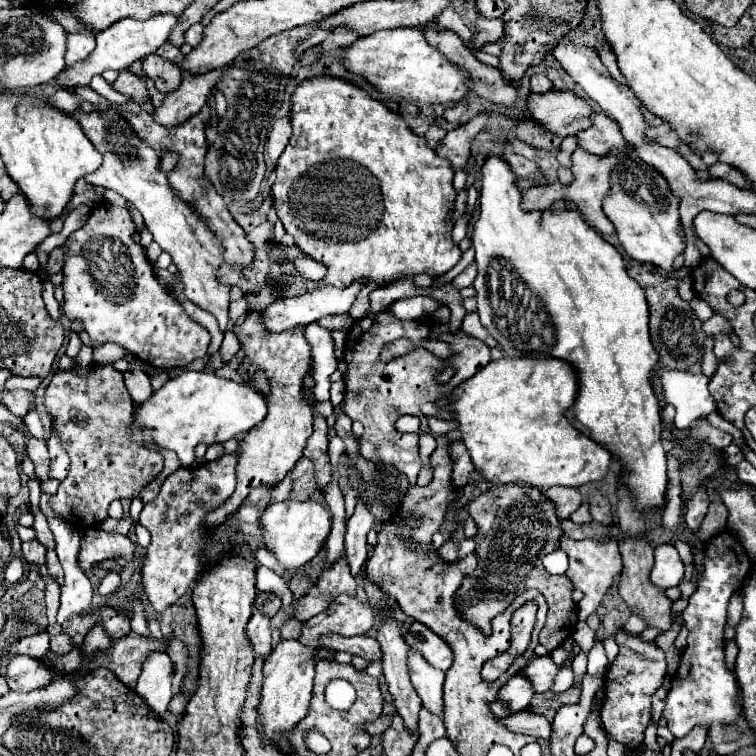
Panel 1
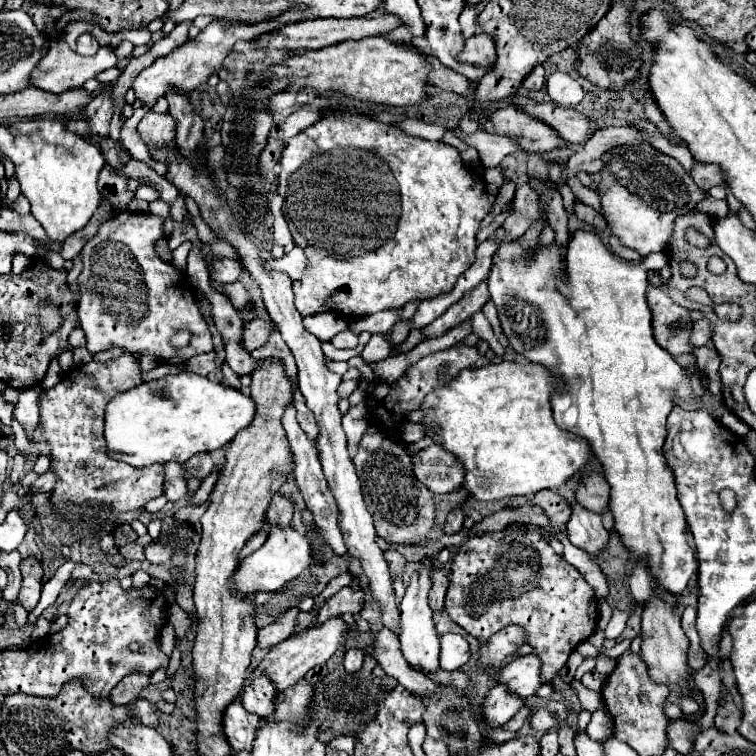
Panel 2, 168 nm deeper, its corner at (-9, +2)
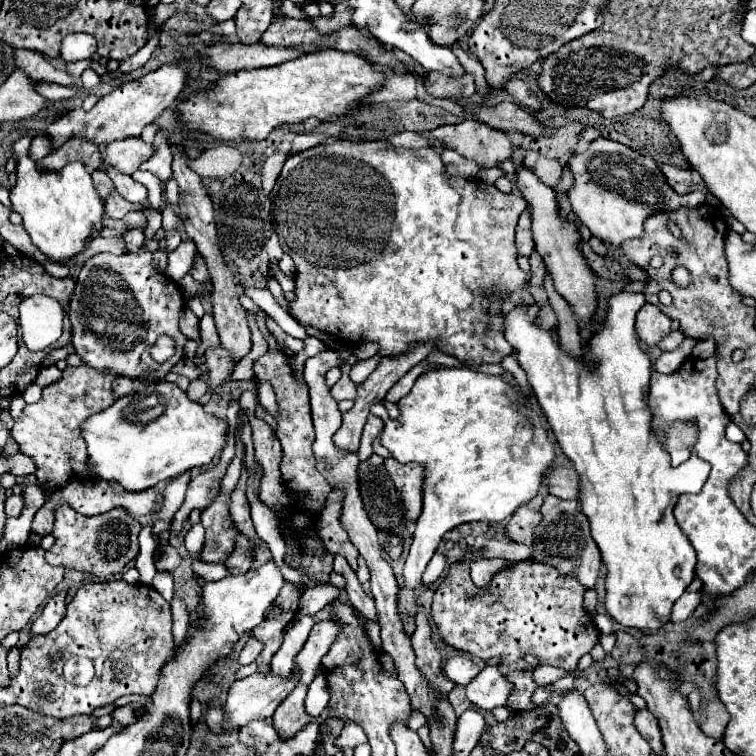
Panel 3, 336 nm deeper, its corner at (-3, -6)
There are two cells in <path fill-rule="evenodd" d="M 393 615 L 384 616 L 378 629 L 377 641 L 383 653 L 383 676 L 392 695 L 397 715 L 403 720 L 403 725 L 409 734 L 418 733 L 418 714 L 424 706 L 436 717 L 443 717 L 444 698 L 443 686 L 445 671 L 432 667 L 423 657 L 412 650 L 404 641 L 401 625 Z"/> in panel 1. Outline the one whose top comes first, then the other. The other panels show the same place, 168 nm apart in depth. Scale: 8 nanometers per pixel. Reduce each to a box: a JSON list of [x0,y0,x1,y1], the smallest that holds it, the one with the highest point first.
[[377,615,422,734],[408,650,445,717]]

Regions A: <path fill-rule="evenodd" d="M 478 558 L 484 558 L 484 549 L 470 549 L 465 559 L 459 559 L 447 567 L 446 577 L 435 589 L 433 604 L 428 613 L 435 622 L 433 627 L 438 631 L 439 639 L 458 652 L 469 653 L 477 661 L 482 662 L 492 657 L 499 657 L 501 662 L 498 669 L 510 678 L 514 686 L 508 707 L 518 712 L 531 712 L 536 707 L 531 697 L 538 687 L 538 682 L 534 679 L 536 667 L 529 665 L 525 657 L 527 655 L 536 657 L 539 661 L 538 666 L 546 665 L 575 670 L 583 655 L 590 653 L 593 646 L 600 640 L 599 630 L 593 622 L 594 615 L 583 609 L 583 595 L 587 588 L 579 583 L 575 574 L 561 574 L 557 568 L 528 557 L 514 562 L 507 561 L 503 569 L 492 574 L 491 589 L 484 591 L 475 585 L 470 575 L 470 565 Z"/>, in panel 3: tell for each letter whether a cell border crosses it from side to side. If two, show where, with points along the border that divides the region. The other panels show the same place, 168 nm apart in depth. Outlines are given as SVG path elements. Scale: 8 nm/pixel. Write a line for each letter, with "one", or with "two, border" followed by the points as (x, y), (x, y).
A: one

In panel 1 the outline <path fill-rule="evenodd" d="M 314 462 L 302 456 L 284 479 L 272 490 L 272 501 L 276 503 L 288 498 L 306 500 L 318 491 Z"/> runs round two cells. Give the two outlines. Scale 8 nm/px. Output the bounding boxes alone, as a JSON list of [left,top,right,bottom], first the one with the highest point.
[[290,456,319,500],[271,469,294,503]]

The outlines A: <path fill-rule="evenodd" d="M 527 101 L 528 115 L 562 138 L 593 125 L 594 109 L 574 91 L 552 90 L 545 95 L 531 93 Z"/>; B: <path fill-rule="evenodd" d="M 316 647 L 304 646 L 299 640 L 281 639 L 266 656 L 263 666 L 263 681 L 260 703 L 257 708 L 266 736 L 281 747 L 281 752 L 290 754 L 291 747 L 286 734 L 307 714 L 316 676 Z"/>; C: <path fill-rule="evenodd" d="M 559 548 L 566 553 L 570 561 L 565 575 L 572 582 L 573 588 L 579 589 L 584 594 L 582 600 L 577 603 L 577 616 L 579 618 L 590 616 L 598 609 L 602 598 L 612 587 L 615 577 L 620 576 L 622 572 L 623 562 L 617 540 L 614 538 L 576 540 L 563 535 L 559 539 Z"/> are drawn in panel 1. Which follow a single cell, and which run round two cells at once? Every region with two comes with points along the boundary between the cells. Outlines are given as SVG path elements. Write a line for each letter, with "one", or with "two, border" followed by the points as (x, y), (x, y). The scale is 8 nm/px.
A: one
B: one
C: one

